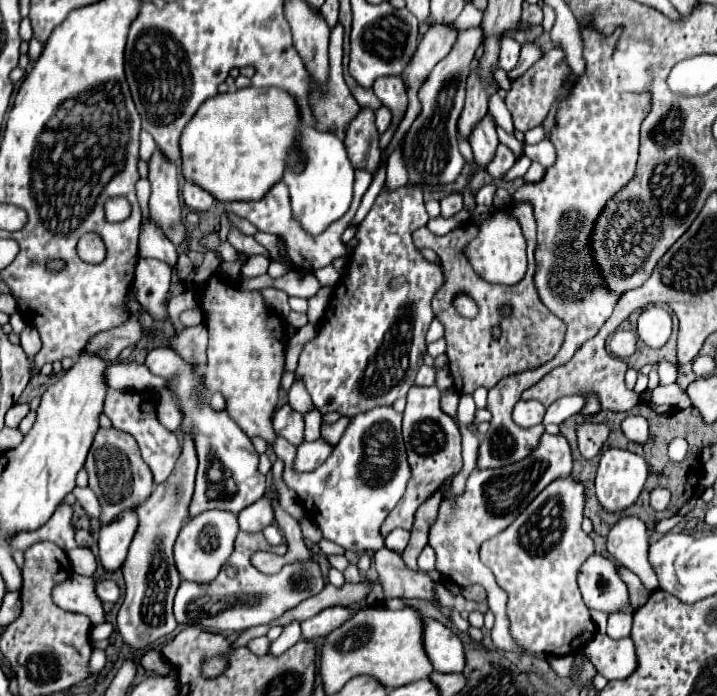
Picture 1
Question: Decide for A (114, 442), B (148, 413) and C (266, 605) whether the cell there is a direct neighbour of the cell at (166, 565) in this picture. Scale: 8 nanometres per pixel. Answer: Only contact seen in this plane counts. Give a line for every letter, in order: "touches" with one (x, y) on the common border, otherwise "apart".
A: touches (147, 498)
B: touches (175, 464)
C: touches (173, 603)

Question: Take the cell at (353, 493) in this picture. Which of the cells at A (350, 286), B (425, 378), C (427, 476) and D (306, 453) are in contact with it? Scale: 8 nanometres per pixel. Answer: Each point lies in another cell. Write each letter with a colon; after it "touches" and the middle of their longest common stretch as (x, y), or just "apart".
A: touches (371, 409)
B: apart
C: touches (408, 477)
D: touches (309, 470)

